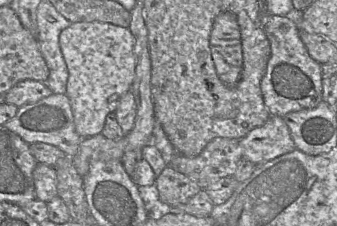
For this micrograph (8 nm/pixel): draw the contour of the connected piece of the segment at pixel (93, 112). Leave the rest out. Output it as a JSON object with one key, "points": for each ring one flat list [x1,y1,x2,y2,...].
{"points":[[92,21,72,23,61,31,59,43,68,68,66,95,70,101,75,130,82,138,102,134,107,115,115,112,121,98,131,91,136,73,135,39,129,28]]}

